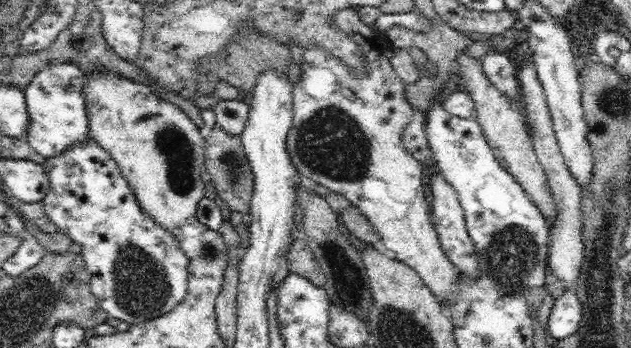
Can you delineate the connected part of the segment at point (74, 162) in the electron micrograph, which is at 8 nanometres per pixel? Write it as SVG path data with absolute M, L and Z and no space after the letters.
M89 137L87 141L71 143L60 155L47 159L43 167L49 180L49 190L42 199L45 213L72 242L81 245L83 263L87 264L91 276L92 294L108 317L127 321L133 326L169 313L184 300L190 264L187 254L173 234L143 211L129 182L109 153Z

